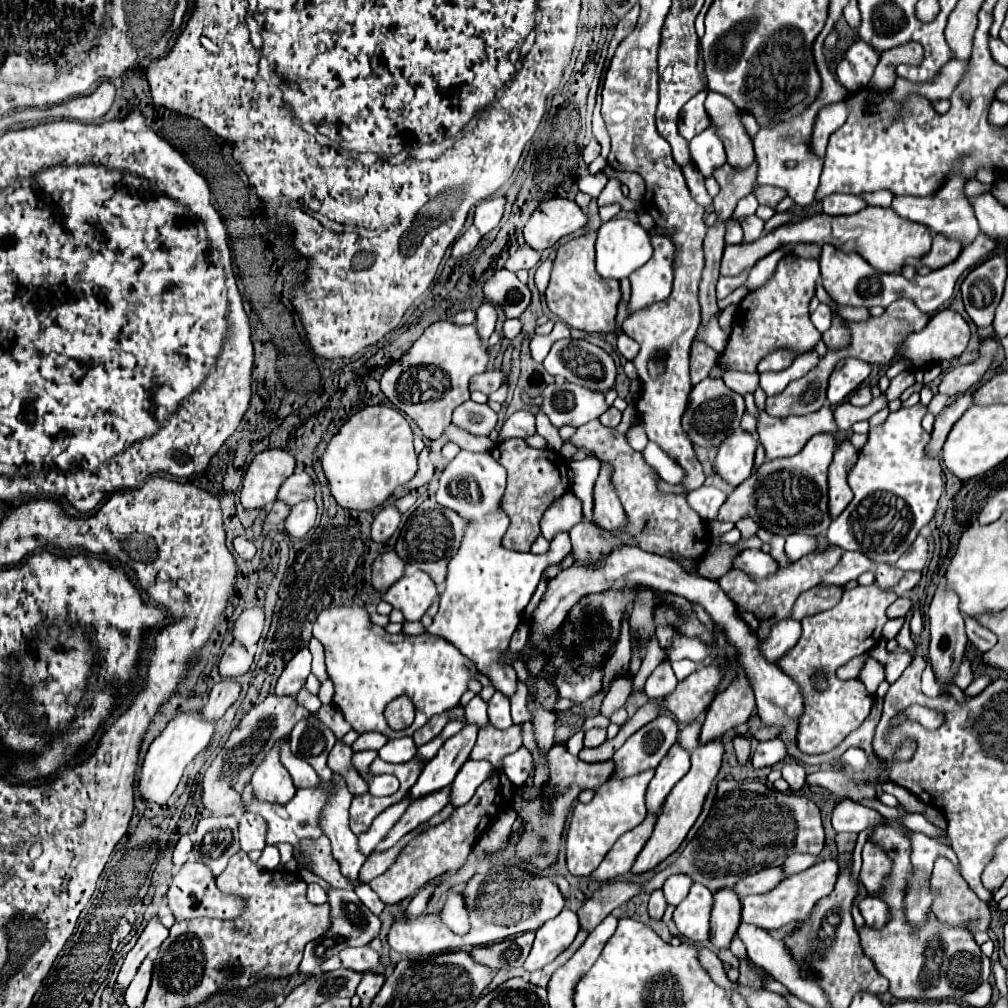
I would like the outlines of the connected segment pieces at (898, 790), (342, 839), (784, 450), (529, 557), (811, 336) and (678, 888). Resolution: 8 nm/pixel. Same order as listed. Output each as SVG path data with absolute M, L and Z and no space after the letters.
M888 782L886 786L882 786L882 790L884 792L888 792L888 794L894 794L896 798L898 798L898 802L902 804L902 806L906 806L906 810L914 810L914 812L922 812L922 810L918 810L918 806L924 806L914 794L910 794L906 788L902 788L902 786L896 786L896 784L892 784L892 782Z
M334 774L334 780L338 788L322 812L322 828L332 842L332 856L340 864L340 872L346 878L350 878L354 886L358 886L360 884L358 870L364 864L366 856L360 852L358 838L352 834L348 826L348 808L350 808L352 794L346 790L346 784L342 782L342 778Z
M822 406L818 412L806 416L786 418L774 418L764 410L758 410L756 430L766 452L766 460L774 460L798 454L814 434L836 432L836 422L830 406Z
M462 450L442 472L436 500L440 506L458 512L468 520L468 524L458 552L448 562L448 576L440 594L440 610L428 632L452 642L478 666L480 672L484 672L484 676L492 680L498 692L514 696L518 676L514 668L500 664L500 656L508 648L508 642L520 624L520 614L530 602L542 572L550 564L562 562L572 552L572 544L568 534L558 534L558 538L550 542L550 550L544 556L506 550L502 546L502 536L508 530L510 518L502 510L504 490L506 470L488 452L476 454Z
M786 254L786 258L782 258L782 262L778 264L774 278L770 278L770 282L766 282L758 290L748 292L748 296L740 302L728 346L718 358L718 366L710 372L710 376L722 376L722 372L728 368L756 372L758 360L776 348L792 348L798 354L810 352L822 336L814 328L808 312L808 304L816 292L818 276L820 268L816 258L806 260L796 254Z
M672 874L662 886L666 902L672 904L672 906L678 906L688 896L688 890L690 890L692 884L694 882L692 882L692 878L688 874Z

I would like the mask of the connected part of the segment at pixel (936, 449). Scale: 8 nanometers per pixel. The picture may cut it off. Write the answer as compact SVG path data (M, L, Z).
M966 392L962 396L958 396L956 400L952 400L938 416L936 416L936 422L934 422L934 430L932 430L932 440L928 444L928 454L930 456L938 456L944 442L946 442L946 436L950 432L950 428L956 424L956 420L968 410L968 406L972 404L974 400L974 394L972 392Z

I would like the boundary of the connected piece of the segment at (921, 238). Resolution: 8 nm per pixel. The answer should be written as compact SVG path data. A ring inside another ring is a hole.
M868 206L852 216L828 216L828 214L816 214L812 218L802 218L800 222L784 224L776 228L774 232L762 236L756 242L742 242L736 246L726 246L720 266L720 276L738 276L744 268L752 268L756 260L762 256L778 250L786 244L798 244L798 242L826 242L836 244L846 252L858 252L862 258L874 266L876 270L884 274L898 274L908 260L920 260L930 252L932 234L926 226L920 226L916 222L904 220L898 214L892 212L892 208L874 208Z

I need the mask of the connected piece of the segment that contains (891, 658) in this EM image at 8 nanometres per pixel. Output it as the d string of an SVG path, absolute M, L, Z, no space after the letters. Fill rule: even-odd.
M886 640L878 642L872 650L870 650L870 656L876 658L882 666L884 666L884 676L886 676L886 682L894 682L896 678L900 678L900 674L908 668L912 656L908 652L888 652L886 650Z

